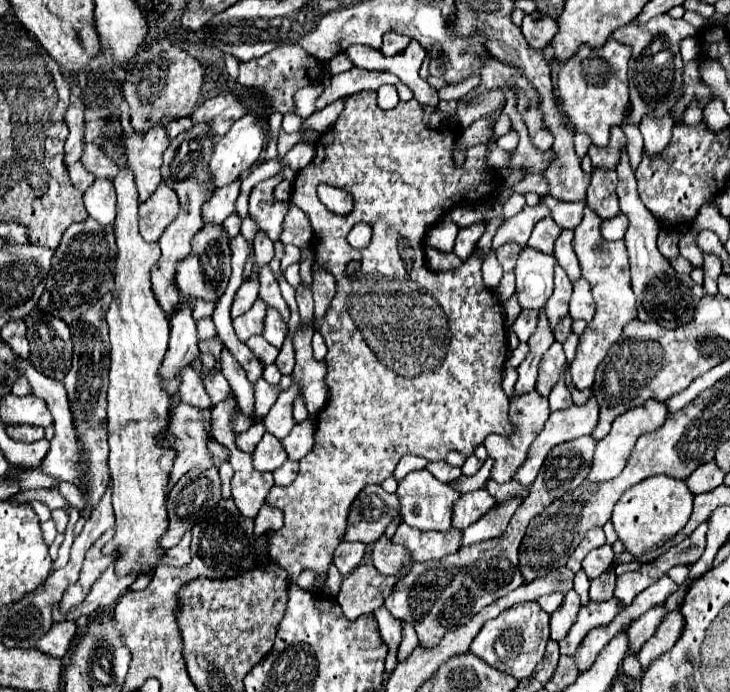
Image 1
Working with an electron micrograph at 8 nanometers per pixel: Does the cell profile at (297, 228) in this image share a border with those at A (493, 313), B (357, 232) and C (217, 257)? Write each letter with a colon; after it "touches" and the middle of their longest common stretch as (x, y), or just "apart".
A: touches (307, 219)
B: apart
C: apart

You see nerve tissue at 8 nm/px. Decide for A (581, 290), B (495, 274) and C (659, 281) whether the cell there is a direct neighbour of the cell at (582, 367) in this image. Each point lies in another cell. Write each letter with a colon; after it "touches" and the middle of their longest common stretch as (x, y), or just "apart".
A: touches (592, 296)
B: apart
C: touches (630, 278)

